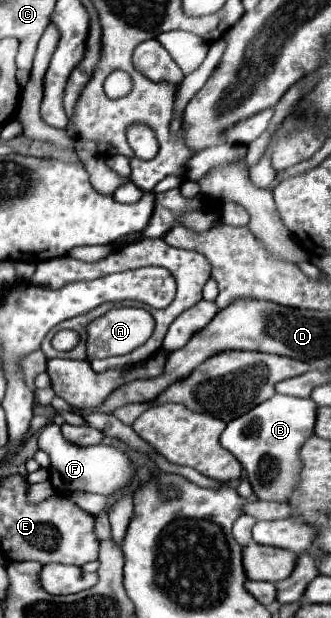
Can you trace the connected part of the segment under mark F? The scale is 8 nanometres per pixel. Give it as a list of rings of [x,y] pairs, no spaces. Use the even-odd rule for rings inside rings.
[[[48,424],[42,428],[38,436],[38,446],[50,456],[52,464],[51,484],[59,493],[92,492],[92,494],[104,494],[110,496],[126,486],[132,484],[132,478],[136,474],[136,468],[132,460],[128,458],[126,450],[106,444],[94,444],[94,446],[76,446],[72,442],[66,442],[60,434],[60,426]]]

